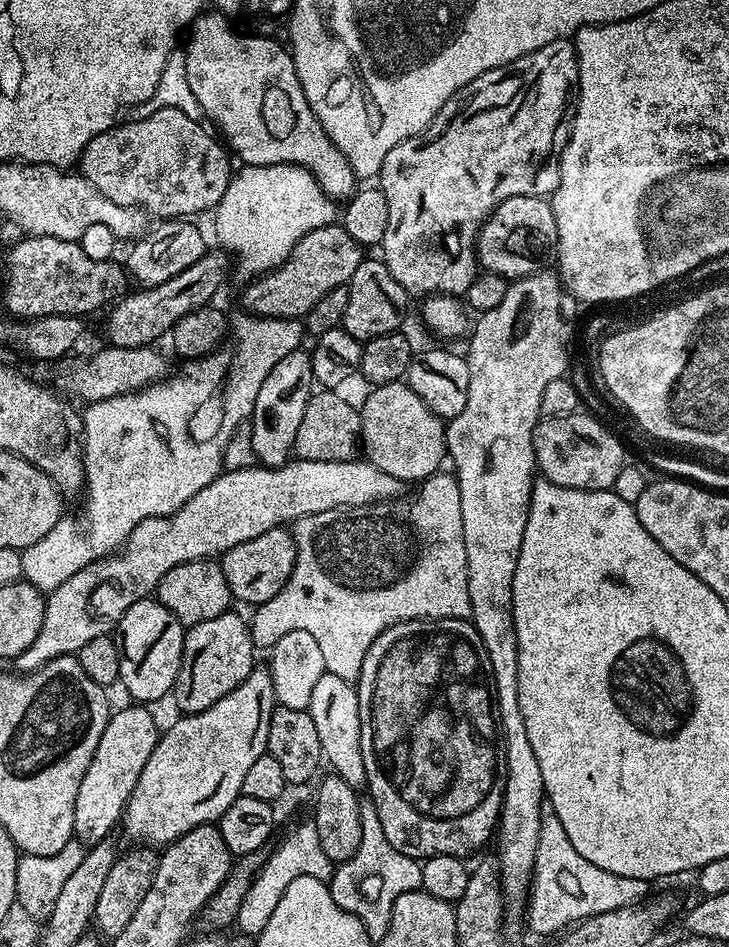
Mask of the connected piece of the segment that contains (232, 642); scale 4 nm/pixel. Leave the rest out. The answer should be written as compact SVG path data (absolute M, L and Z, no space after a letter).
M235 610L191 625L184 634L182 662L174 689L176 704L181 708L179 711L184 714L201 712L214 706L218 698L226 698L230 690L237 688L252 673L252 652L254 645L249 621L245 617L243 620Z

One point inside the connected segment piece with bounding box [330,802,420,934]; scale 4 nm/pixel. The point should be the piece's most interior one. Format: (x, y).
(387, 874)

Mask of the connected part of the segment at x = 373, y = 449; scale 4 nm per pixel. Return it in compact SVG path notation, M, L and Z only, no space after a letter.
M407 382L378 384L371 391L364 404L359 405L363 459L390 474L390 478L405 482L423 482L437 475L441 471L440 463L445 463L448 447L445 421L414 394Z

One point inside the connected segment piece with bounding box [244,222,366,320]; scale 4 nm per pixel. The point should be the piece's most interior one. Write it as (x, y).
(326, 259)

